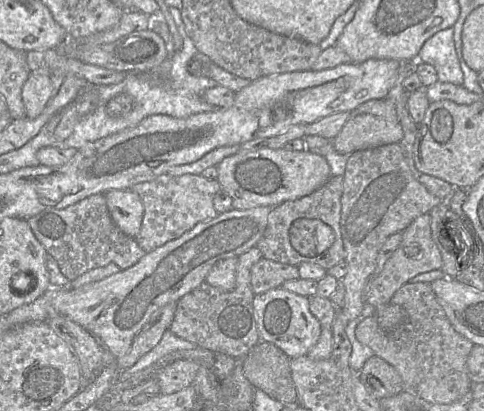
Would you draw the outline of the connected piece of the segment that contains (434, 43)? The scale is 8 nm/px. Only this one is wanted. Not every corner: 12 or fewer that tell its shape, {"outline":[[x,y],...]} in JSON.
{"outline":[[452,27],[427,39],[416,62],[439,82],[463,84]]}

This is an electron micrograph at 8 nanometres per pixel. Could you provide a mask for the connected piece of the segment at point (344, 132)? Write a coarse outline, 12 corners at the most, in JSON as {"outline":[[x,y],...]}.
{"outline":[[388,98],[350,112],[332,140],[338,153],[400,143],[403,129]]}

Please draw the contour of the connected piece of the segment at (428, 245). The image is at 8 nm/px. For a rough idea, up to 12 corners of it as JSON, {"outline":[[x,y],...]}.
{"outline":[[430,215],[417,217],[372,281],[380,307],[419,274],[441,270]]}

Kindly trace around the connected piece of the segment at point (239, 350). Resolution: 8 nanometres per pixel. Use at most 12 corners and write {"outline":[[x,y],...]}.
{"outline":[[255,246],[236,285],[205,281],[176,302],[169,330],[243,359],[260,341],[253,312]]}

